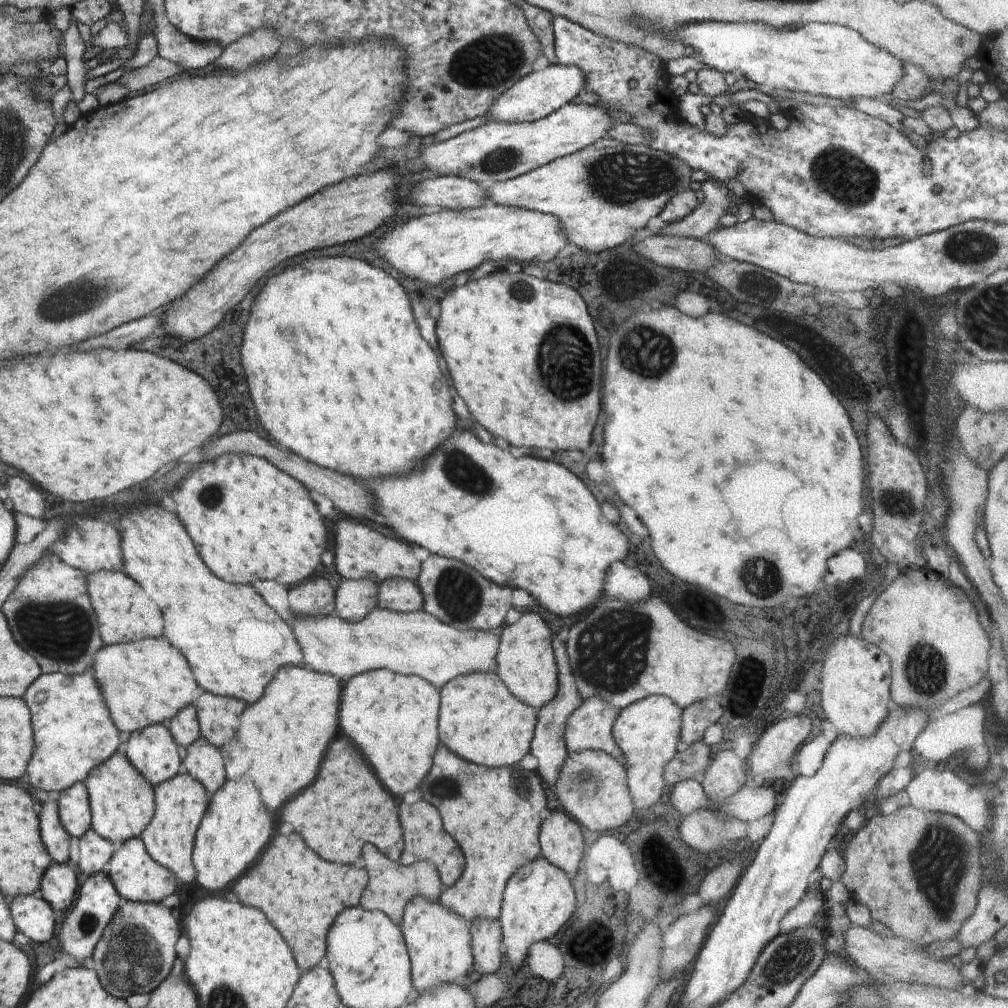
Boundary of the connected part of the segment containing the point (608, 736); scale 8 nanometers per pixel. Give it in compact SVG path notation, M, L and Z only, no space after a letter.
M599 697L581 702L581 706L572 712L565 723L564 741L568 754L584 750L604 752L626 768L627 760L612 737L612 730L618 710L605 704Z

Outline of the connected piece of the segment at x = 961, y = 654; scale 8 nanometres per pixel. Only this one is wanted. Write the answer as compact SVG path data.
M927 567L904 570L882 592L864 618L861 638L880 648L891 667L891 704L893 709L923 709L939 713L944 702L965 693L987 676L991 643L980 625L976 606L963 590L954 586L948 577Z

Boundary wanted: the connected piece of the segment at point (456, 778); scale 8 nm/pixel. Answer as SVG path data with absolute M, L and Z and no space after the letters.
M443 745L436 750L433 758L430 773L418 790L424 796L423 800L431 803L440 812L444 831L458 842L466 856L464 874L453 886L444 888L437 902L459 915L469 925L478 918L499 921L506 884L520 868L541 856L539 833L544 821L540 813L553 803L547 801L539 776L534 772L526 772L522 766L479 766L454 756Z

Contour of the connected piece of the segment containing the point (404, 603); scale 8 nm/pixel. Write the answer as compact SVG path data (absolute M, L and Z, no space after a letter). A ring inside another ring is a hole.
M390 578L379 583L377 606L395 612L412 613L423 609L424 600L416 583Z

